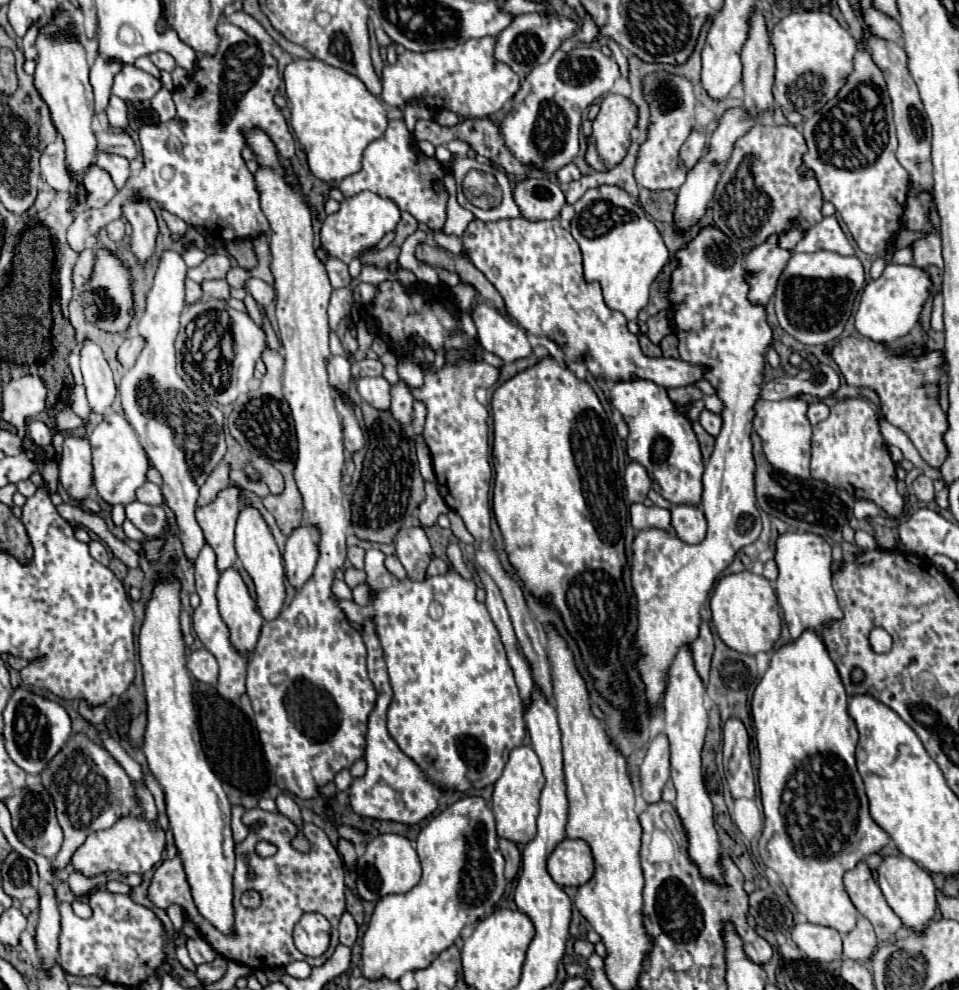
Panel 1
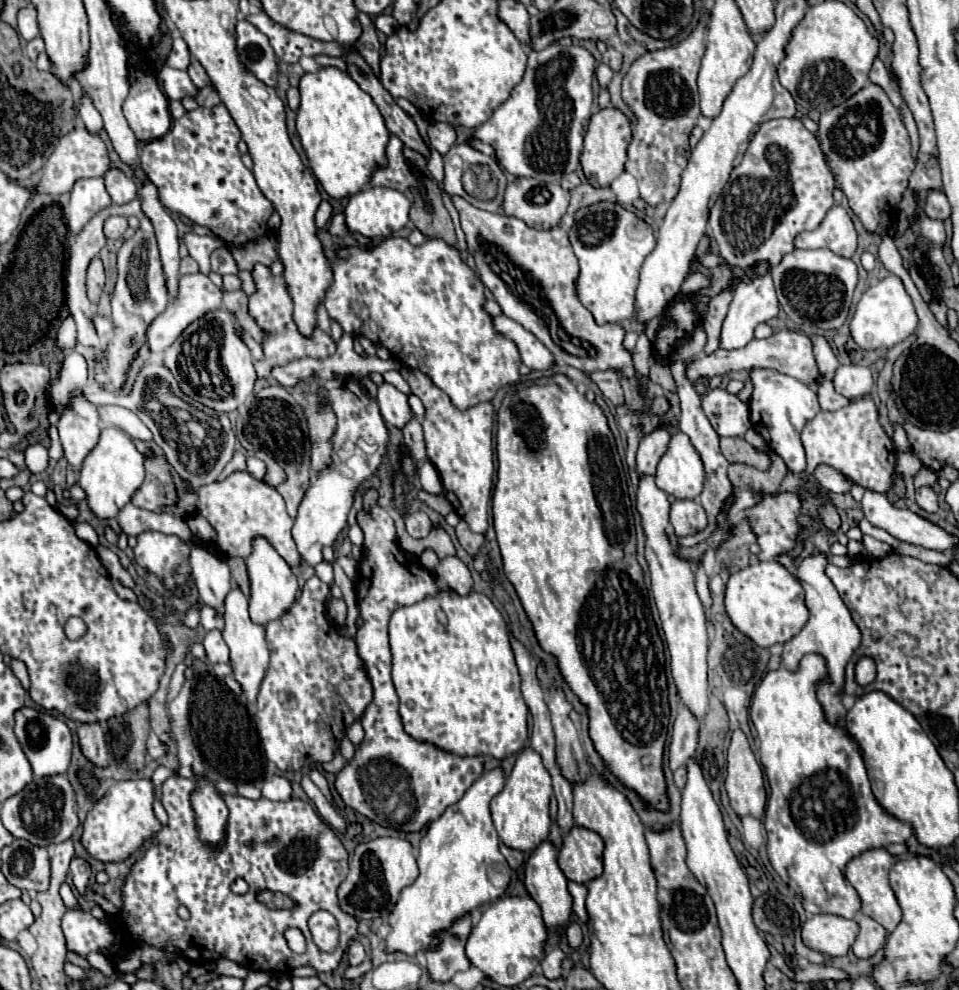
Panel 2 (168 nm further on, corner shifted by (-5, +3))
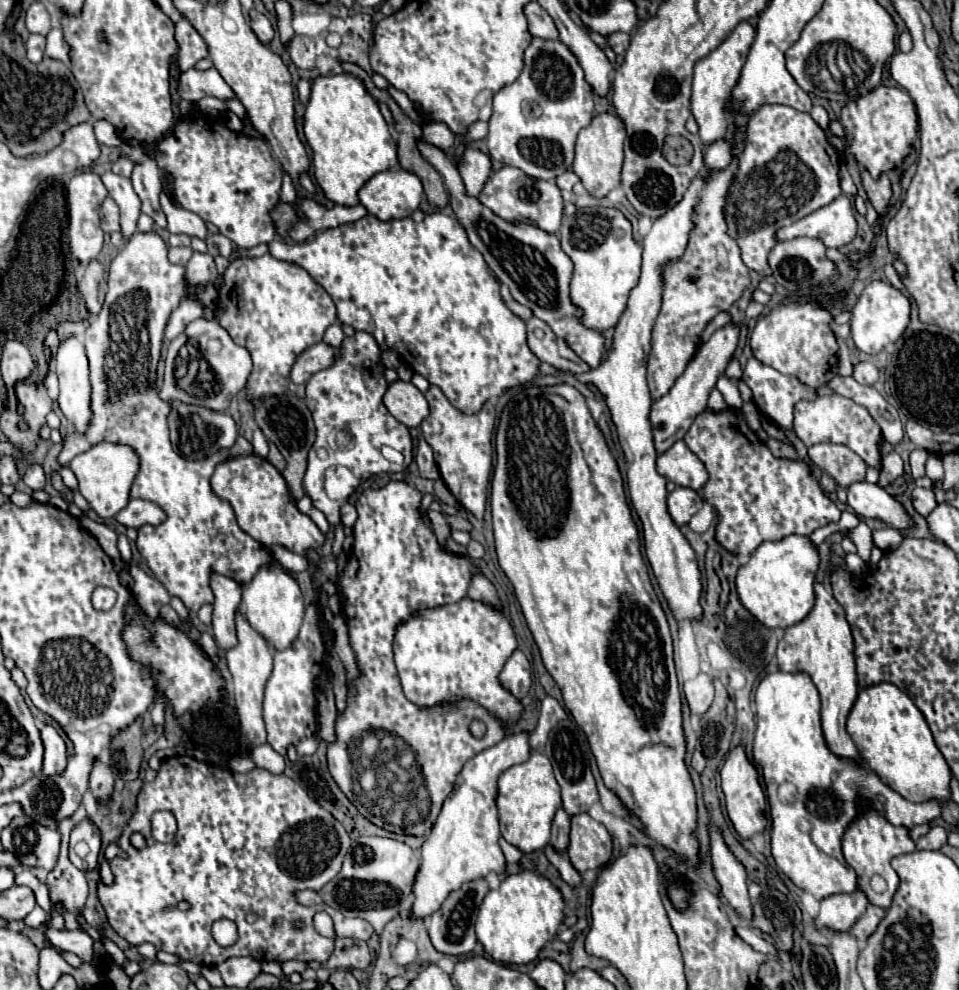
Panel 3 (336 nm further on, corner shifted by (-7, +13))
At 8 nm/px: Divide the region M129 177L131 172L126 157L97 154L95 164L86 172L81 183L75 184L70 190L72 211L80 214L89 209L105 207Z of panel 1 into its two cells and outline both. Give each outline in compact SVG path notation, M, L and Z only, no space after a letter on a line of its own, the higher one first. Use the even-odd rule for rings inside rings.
M100 153L95 157L95 164L110 175L117 190L122 189L131 177L129 161L126 157Z
M96 164L89 168L81 183L75 184L70 191L72 211L77 214L105 207L117 193L110 175Z

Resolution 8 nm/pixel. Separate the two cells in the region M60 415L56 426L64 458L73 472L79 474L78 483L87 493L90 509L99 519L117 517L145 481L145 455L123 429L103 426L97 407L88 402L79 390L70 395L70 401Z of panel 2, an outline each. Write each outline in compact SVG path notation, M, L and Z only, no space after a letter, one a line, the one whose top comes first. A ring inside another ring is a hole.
M79 390L70 395L70 401L60 415L56 426L63 445L64 458L73 472L79 473L84 460L99 443L103 423L97 407L88 402Z
M103 426L99 443L83 462L78 483L85 493L90 509L99 519L117 517L122 508L131 503L132 496L145 481L145 455L135 446L134 439L116 426Z

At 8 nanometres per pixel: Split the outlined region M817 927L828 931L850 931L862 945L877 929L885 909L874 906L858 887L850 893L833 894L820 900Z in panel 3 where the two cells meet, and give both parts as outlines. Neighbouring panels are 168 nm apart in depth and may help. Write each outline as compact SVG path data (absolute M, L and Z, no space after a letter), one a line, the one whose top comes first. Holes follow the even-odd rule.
M858 887L850 893L833 894L820 900L817 927L828 931L850 931L853 923L865 913L869 899Z
M869 903L865 913L857 919L857 922L853 923L850 932L859 940L859 943L862 945L865 944L869 935L873 934L873 931L877 929L879 923L882 923L882 918L885 916L885 913L885 909Z

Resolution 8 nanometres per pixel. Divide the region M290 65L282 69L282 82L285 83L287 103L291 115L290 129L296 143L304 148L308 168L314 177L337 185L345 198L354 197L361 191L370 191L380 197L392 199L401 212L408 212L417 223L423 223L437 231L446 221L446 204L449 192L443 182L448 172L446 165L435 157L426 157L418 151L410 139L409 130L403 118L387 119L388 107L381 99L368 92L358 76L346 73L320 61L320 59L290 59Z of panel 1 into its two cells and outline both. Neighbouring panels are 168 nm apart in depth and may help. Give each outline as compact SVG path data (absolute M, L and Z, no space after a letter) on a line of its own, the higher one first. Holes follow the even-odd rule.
M290 59L290 65L282 69L282 82L285 83L287 103L291 115L290 129L296 143L304 148L308 168L314 177L336 185L342 179L354 175L362 169L362 157L366 147L376 139L384 136L389 120L387 119L388 107L381 99L377 99L368 92L364 83L358 76L346 73L320 61L320 59Z
M403 118L389 120L384 136L366 147L362 169L336 185L345 198L354 197L361 191L370 191L380 197L392 199L401 212L410 213L417 223L423 223L437 231L446 221L449 192L444 187L443 177L448 169L435 157L426 157L420 153L410 135Z

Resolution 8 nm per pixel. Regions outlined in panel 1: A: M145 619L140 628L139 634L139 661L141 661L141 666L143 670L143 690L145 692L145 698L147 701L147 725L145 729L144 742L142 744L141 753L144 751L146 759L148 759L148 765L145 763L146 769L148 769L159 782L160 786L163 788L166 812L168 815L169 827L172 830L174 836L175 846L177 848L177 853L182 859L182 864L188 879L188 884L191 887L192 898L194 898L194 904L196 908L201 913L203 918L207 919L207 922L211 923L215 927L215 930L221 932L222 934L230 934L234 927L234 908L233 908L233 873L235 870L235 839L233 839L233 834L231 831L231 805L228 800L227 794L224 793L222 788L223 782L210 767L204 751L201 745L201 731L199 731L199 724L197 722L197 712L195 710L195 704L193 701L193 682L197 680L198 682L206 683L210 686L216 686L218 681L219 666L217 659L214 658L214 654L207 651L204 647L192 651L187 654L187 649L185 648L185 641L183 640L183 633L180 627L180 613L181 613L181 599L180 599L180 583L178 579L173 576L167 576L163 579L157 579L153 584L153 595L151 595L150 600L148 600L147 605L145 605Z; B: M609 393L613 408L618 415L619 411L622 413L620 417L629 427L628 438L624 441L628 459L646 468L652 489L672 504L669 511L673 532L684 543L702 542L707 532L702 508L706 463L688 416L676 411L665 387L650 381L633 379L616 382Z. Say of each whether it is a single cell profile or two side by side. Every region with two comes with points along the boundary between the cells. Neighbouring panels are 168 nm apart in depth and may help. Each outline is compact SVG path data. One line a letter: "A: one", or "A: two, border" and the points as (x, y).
A: two, border (187, 654), (185, 667), (194, 679)
B: two, border (672, 506), (680, 503), (701, 506)

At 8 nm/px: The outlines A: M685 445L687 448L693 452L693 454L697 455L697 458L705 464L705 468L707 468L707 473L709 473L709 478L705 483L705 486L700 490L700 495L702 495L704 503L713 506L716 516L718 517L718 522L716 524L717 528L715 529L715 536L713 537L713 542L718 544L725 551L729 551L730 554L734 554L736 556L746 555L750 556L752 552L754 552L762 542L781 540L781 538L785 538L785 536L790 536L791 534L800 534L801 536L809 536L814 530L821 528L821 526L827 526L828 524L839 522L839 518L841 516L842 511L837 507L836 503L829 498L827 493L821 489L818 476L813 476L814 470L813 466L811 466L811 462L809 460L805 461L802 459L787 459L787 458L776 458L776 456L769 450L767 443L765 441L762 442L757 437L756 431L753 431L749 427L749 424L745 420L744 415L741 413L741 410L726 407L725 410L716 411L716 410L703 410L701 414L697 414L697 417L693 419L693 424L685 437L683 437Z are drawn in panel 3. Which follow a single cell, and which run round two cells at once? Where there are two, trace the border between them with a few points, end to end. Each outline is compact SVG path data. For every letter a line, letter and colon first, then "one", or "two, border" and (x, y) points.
A: one

